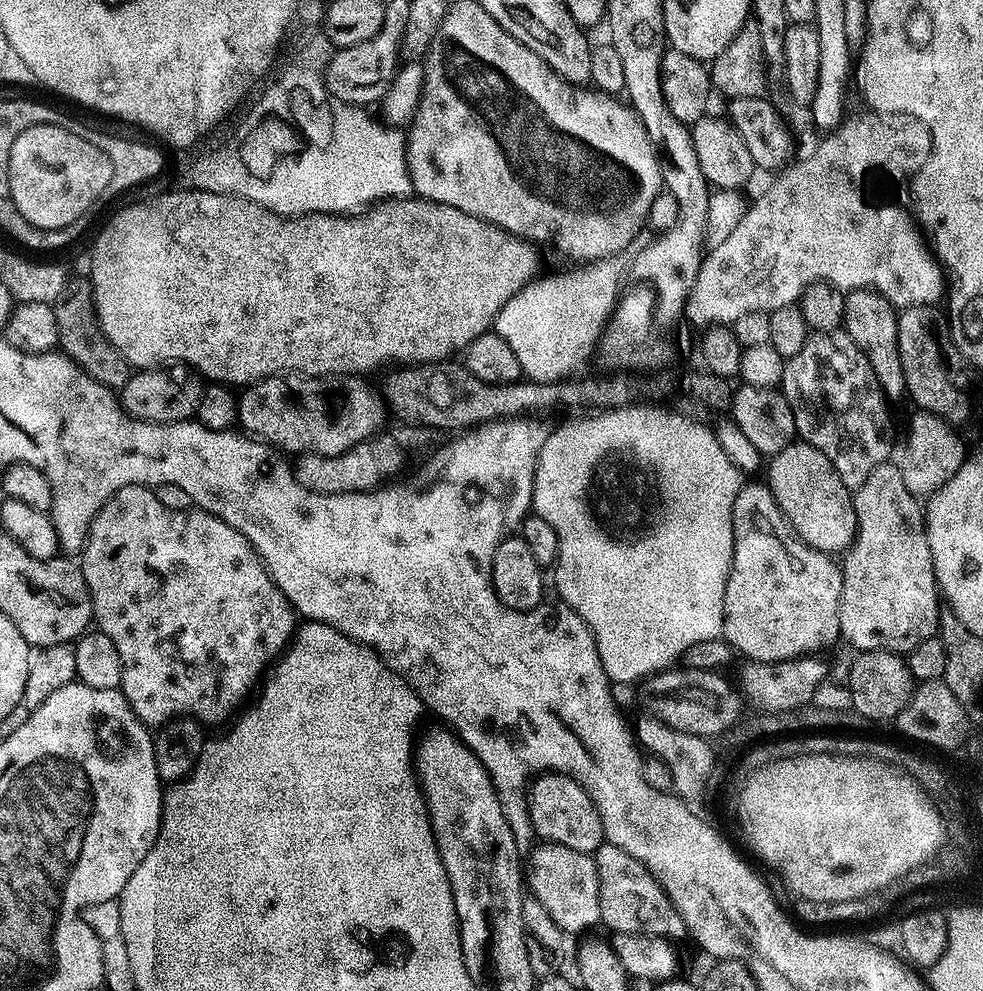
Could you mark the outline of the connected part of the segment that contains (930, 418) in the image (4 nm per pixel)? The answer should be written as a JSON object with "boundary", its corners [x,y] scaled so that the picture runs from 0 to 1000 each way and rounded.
{"boundary":[[[934,414],[924,428],[924,436],[911,469],[918,478],[919,489],[933,503],[944,503],[964,485],[969,476],[978,472],[983,451],[973,438],[974,433],[949,416]]]}

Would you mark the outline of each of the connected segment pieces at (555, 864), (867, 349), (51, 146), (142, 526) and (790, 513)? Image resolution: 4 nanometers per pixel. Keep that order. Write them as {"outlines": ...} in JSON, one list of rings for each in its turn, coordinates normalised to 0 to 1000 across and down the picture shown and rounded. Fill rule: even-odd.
{"outlines":[[[[549,850],[546,853],[536,865],[541,871],[541,887],[535,891],[541,898],[540,907],[553,916],[571,941],[590,940],[601,932],[609,933],[610,891],[605,867],[599,861],[580,858],[571,852]]],[[[872,291],[860,298],[858,334],[863,334],[863,339],[867,342],[864,344],[879,356],[894,382],[896,392],[904,401],[921,395],[918,365],[914,353],[913,318],[909,308],[886,291]]],[[[36,125],[22,131],[22,135],[18,135],[10,147],[8,198],[32,226],[55,232],[69,228],[80,218],[86,217],[98,200],[107,195],[113,176],[111,159],[87,139],[73,135],[65,125]]],[[[140,488],[128,490],[117,496],[100,515],[100,519],[94,524],[90,545],[85,548],[83,576],[85,585],[90,588],[90,599],[94,602],[97,633],[106,638],[108,644],[116,648],[116,652],[120,652],[120,664],[124,664],[121,695],[126,699],[138,724],[148,733],[171,731],[182,723],[196,723],[208,731],[224,731],[232,726],[235,728],[245,717],[244,709],[255,700],[256,693],[260,689],[261,691],[266,689],[264,681],[268,680],[269,673],[276,668],[277,662],[284,663],[294,653],[303,634],[303,629],[301,630],[303,622],[296,607],[290,603],[287,594],[277,586],[272,571],[264,564],[264,558],[246,538],[238,535],[238,531],[234,531],[226,523],[215,521],[213,517],[207,515],[189,517],[173,515],[165,511],[165,507],[161,507],[158,495],[151,490]]],[[[817,446],[801,448],[779,468],[779,490],[798,516],[806,536],[825,553],[839,559],[858,558],[866,553],[873,538],[871,516],[867,510],[868,497],[852,482],[844,462],[828,450]]]]}

